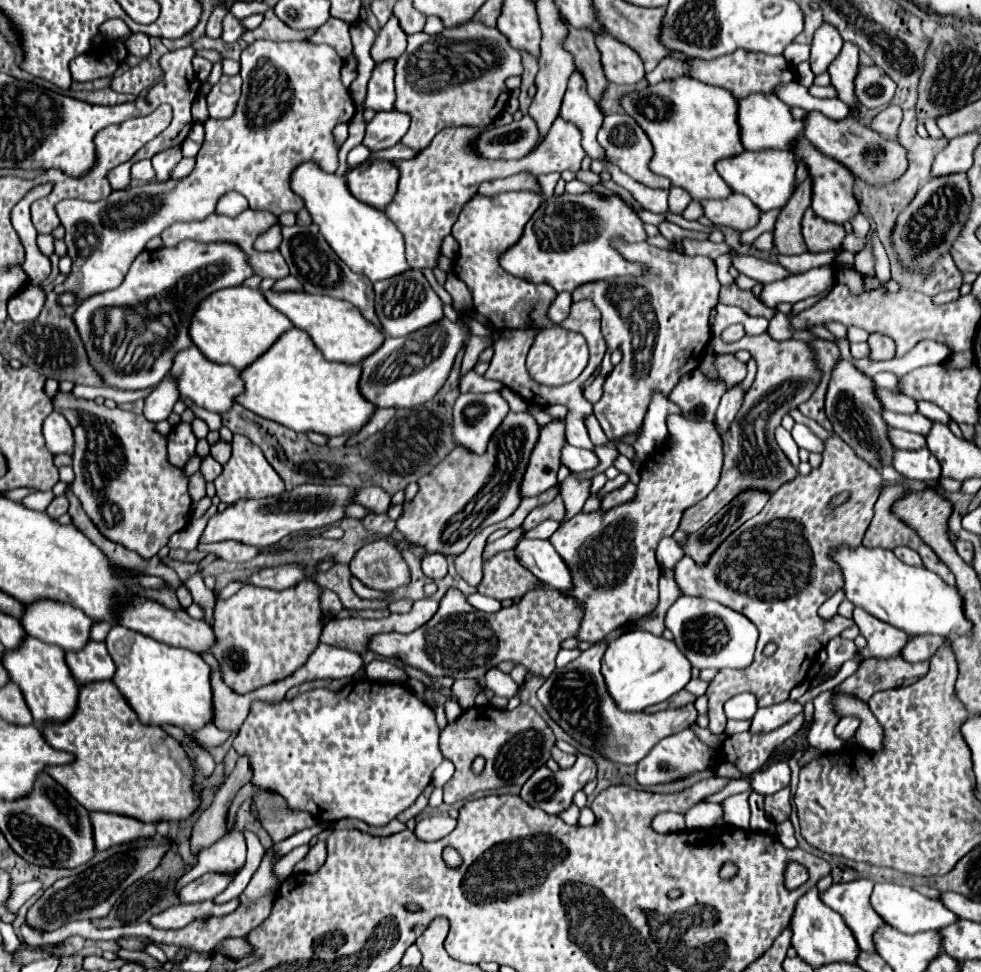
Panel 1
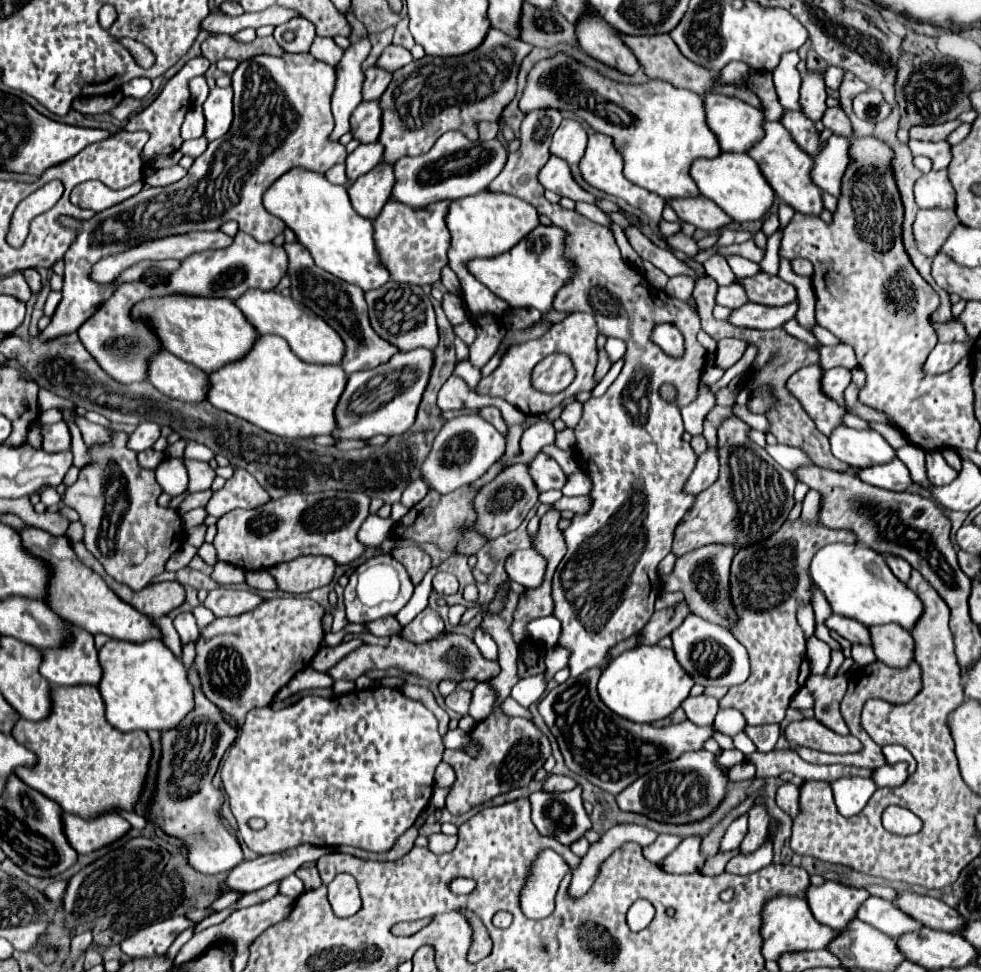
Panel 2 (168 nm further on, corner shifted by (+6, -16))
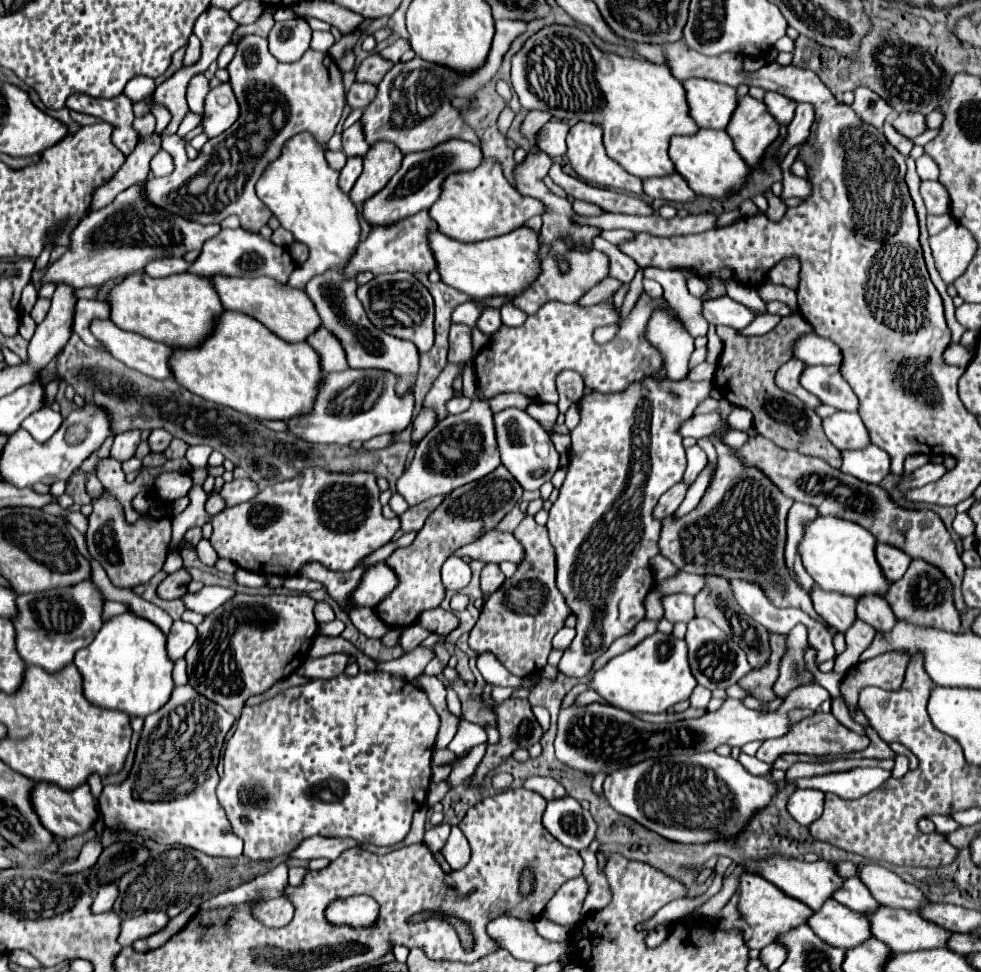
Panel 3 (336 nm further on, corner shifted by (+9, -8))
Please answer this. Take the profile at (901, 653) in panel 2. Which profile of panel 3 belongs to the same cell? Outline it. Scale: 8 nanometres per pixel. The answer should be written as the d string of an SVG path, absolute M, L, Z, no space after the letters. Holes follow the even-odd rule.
M877 594L857 598L857 618L865 620L875 630L883 630L883 632L887 632L897 622L889 604Z

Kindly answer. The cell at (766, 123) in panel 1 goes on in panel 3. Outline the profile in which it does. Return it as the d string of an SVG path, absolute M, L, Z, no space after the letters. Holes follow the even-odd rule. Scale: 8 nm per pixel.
M689 78L683 82L683 88L689 116L695 124L699 128L725 130L725 124L729 124L729 116L737 106L735 88L705 78Z

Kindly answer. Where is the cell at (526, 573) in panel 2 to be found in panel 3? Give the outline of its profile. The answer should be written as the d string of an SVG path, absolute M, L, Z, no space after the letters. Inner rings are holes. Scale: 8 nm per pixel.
M493 528L493 530L485 532L479 540L457 550L455 556L459 556L459 558L469 556L469 558L481 560L481 562L497 562L499 564L503 560L509 560L509 562L519 564L521 556L523 556L523 548L511 536L511 532L503 532L503 530Z

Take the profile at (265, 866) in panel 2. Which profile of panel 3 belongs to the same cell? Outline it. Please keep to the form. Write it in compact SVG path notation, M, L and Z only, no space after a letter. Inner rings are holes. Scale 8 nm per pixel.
M313 836L301 842L301 846L291 854L291 858L299 860L313 860L313 858L329 858L335 860L341 856L343 850L359 846L357 840L353 838L323 838L323 836Z

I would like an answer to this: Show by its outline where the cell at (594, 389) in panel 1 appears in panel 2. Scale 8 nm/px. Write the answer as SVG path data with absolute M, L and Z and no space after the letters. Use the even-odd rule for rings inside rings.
M572 400L560 414L560 418L566 422L568 428L574 428L578 424L580 416L582 416L582 402L578 402L578 400Z

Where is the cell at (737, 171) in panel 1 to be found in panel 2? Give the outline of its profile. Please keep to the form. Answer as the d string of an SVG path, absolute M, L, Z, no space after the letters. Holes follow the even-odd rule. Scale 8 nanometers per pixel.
M722 152L718 158L706 160L694 160L692 164L692 178L702 192L702 196L716 202L728 216L732 216L734 222L752 222L762 220L770 214L770 208L774 204L774 190L764 178L760 166L750 156L736 156Z

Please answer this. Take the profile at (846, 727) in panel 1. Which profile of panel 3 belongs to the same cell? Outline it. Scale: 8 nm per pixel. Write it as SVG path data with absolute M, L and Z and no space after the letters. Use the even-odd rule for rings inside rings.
M815 712L809 718L803 718L801 722L793 724L791 732L787 736L781 736L777 740L767 740L761 744L761 748L757 750L755 758L773 764L779 756L783 754L813 754L813 756L829 756L829 754L849 754L849 752L859 752L865 750L869 746L869 738L859 736L851 730L847 730L843 724L837 722L837 718L833 714L825 714L825 712Z

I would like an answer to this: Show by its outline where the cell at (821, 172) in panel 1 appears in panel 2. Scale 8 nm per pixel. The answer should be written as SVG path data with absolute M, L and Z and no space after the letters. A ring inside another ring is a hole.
M768 122L764 140L760 140L760 144L756 144L756 148L748 154L760 164L760 168L762 168L768 184L772 184L776 196L780 196L796 212L810 214L810 216L820 216L824 212L822 190L812 182L814 160L792 140L792 136L788 134L788 130L782 124Z

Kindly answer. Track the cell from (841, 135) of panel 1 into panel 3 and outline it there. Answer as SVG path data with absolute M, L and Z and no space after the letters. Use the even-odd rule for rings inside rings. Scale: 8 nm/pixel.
M767 92L765 98L763 98L769 114L773 114L773 118L779 122L779 124L789 124L793 120L793 112L797 108L797 102L779 94L779 92Z

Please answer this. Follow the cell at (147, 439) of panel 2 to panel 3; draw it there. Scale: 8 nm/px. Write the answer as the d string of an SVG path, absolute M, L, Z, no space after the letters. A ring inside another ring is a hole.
M123 432L123 434L117 434L115 442L111 446L111 458L115 458L117 462L129 460L135 454L137 446L139 446L139 438L141 438L141 432Z

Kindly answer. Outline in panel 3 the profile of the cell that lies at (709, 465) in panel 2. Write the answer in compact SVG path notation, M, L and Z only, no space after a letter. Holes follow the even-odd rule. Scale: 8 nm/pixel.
M681 482L675 484L669 492L665 492L665 494L659 498L657 506L653 508L653 518L661 522L661 520L665 520L667 516L673 516L673 512L677 510L677 506L683 502L685 494L687 494L685 484L681 484Z

